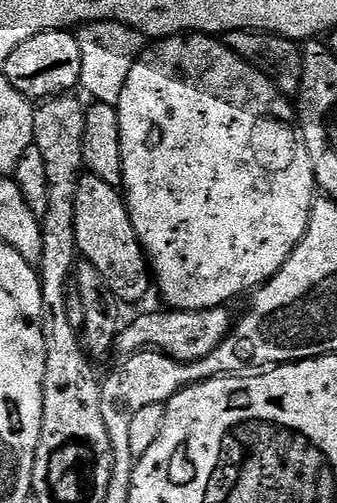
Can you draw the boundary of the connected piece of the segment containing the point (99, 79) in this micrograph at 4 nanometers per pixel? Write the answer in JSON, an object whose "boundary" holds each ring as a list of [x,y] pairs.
{"boundary":[[[94,21],[83,24],[77,32],[77,37],[82,51],[81,88],[85,89],[92,101],[101,101],[107,105],[118,104],[122,95],[122,87],[126,87],[126,79],[130,75],[130,67],[134,67],[134,63],[145,48],[145,38],[120,21]]]}

